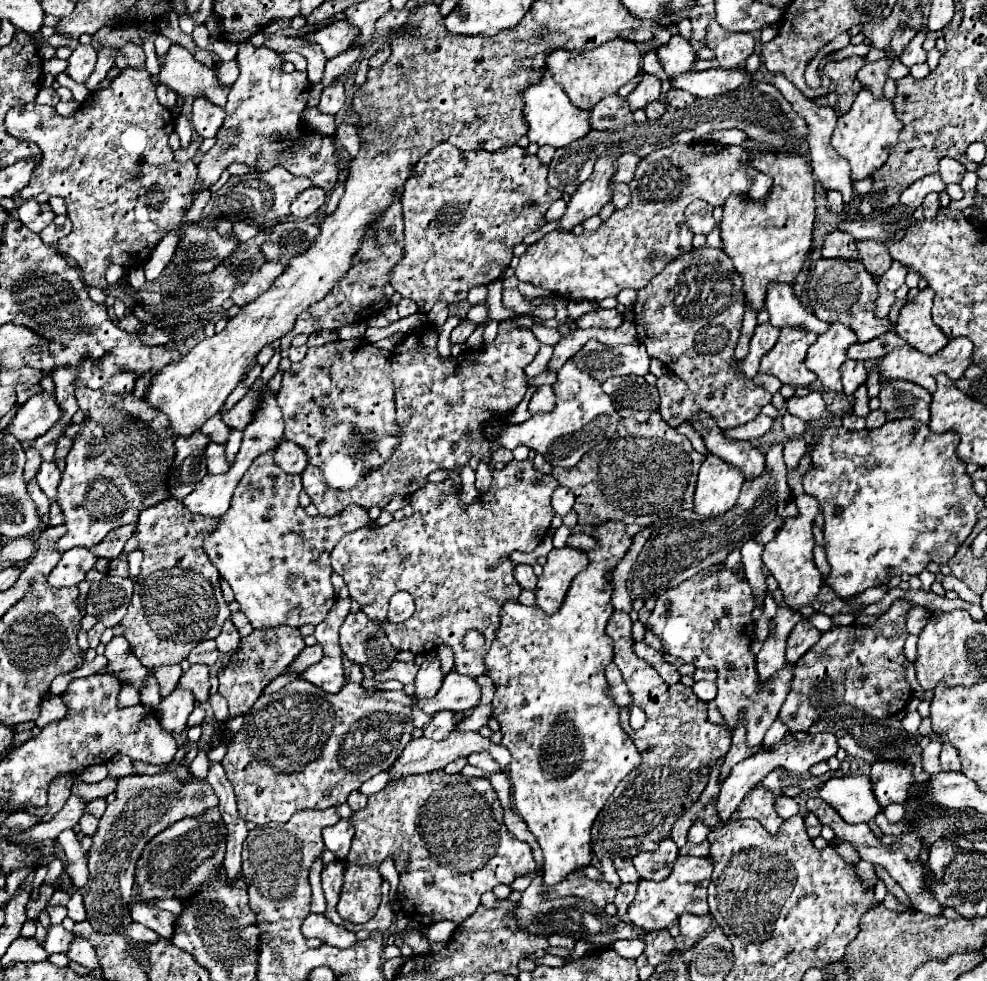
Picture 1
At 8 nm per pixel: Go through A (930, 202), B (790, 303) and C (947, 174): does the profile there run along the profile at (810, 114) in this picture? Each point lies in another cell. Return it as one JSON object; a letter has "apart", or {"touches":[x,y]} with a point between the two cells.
{"A":"apart","B":"apart","C":"apart"}

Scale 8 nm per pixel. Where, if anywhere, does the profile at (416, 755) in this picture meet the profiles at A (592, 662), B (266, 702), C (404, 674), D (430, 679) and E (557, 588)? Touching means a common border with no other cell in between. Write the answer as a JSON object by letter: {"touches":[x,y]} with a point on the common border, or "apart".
{"A":{"touches":[509,753]},"B":{"touches":[398,755]},"C":"apart","D":"apart","E":"apart"}

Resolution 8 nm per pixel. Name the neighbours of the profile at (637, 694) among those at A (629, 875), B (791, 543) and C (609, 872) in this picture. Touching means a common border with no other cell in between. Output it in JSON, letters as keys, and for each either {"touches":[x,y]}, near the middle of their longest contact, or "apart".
{"A":{"touches":[622,856]},"B":"apart","C":{"touches":[606,856]}}

